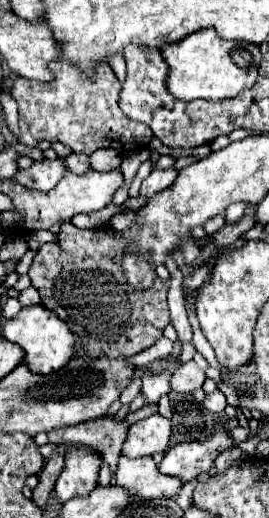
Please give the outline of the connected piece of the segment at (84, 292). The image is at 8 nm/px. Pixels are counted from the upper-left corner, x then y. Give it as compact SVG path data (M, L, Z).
M62 224L58 244L42 244L28 272L32 286L42 296L42 306L66 322L78 336L80 348L74 356L84 362L102 356L134 356L154 346L170 322L166 304L168 282L156 278L146 292L132 292L118 266L118 248L126 248L126 242L118 240L110 230L80 230L74 224Z

